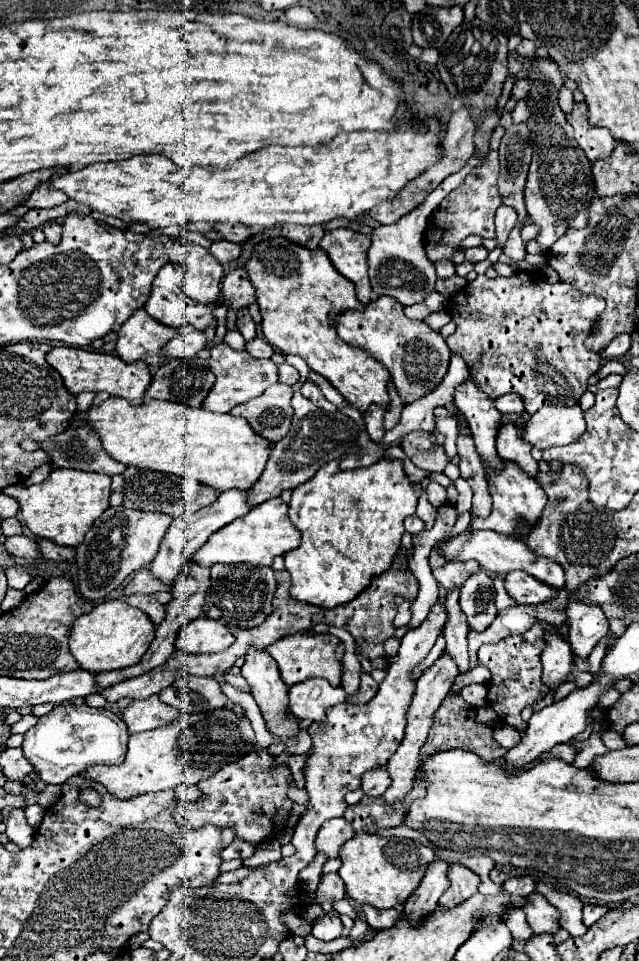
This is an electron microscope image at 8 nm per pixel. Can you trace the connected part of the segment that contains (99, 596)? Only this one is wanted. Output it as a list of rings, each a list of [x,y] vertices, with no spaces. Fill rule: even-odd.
[[[110,507],[102,513],[86,533],[84,543],[76,547],[78,593],[88,601],[102,601],[118,589],[130,575],[146,567],[158,553],[160,541],[172,517],[162,513],[144,513],[128,507]]]

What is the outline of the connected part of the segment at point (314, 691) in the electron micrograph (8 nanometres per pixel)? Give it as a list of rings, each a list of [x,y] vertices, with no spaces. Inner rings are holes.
[[[314,678],[290,687],[290,711],[298,719],[324,721],[326,709],[346,701],[342,687],[332,687],[326,679]]]

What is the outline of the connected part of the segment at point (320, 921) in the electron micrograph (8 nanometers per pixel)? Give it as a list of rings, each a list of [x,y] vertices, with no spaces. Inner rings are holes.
[[[324,913],[320,915],[316,921],[314,921],[314,927],[312,927],[312,935],[316,939],[322,939],[322,941],[332,941],[336,937],[342,935],[342,921],[338,915],[334,913]]]

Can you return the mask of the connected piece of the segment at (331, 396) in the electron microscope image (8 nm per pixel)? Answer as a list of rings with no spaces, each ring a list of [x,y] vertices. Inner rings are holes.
[[[310,371],[306,379],[308,379],[308,381],[312,381],[312,383],[316,383],[316,385],[320,387],[322,395],[324,395],[330,403],[334,403],[336,407],[346,407],[346,405],[348,405],[348,403],[342,399],[342,395],[340,395],[340,393],[338,393],[338,391],[336,391],[336,389],[334,389],[334,387],[332,387],[324,377],[322,377],[322,375],[318,375],[318,373]]]

